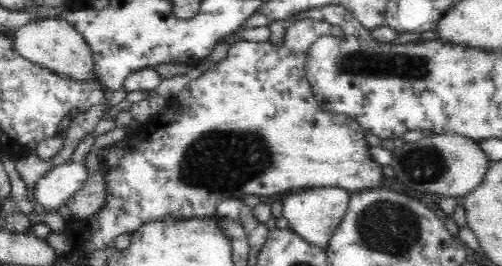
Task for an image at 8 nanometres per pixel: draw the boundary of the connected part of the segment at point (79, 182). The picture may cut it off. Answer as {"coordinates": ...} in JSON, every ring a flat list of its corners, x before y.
{"coordinates":[[69,160,50,169,36,183,32,203,44,209,57,211,61,204,68,201,88,179,88,167,85,163]]}

